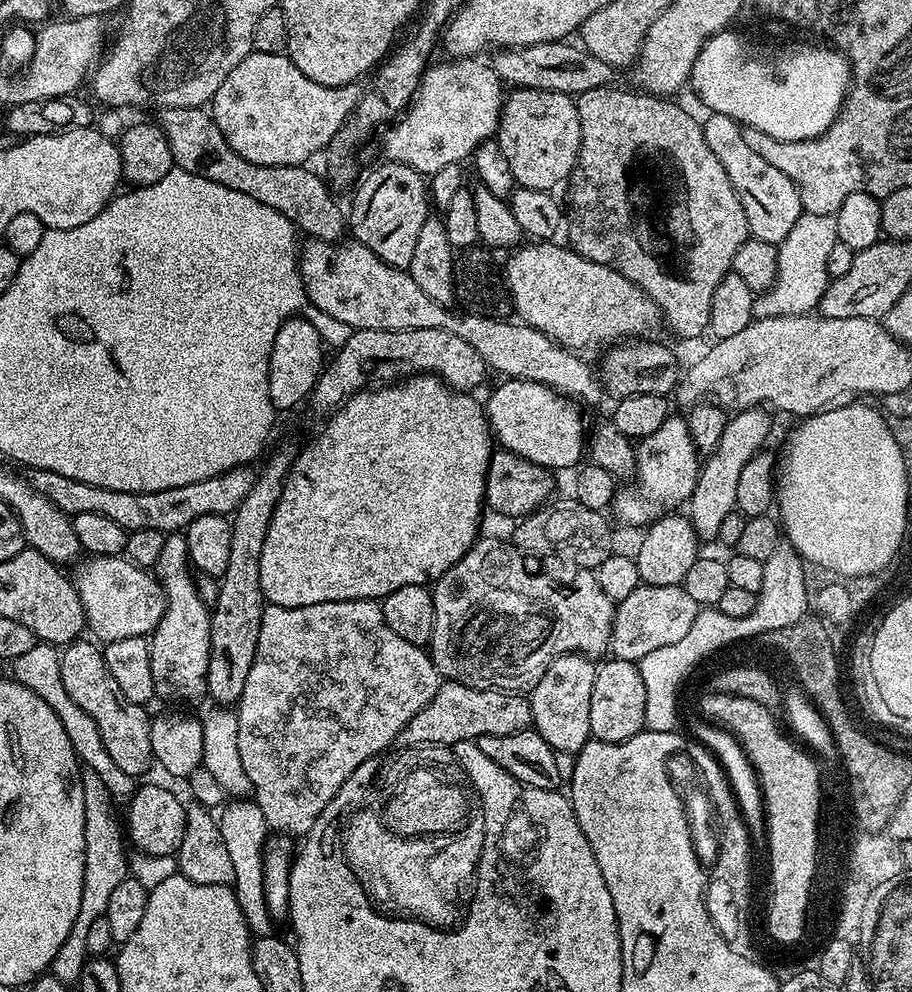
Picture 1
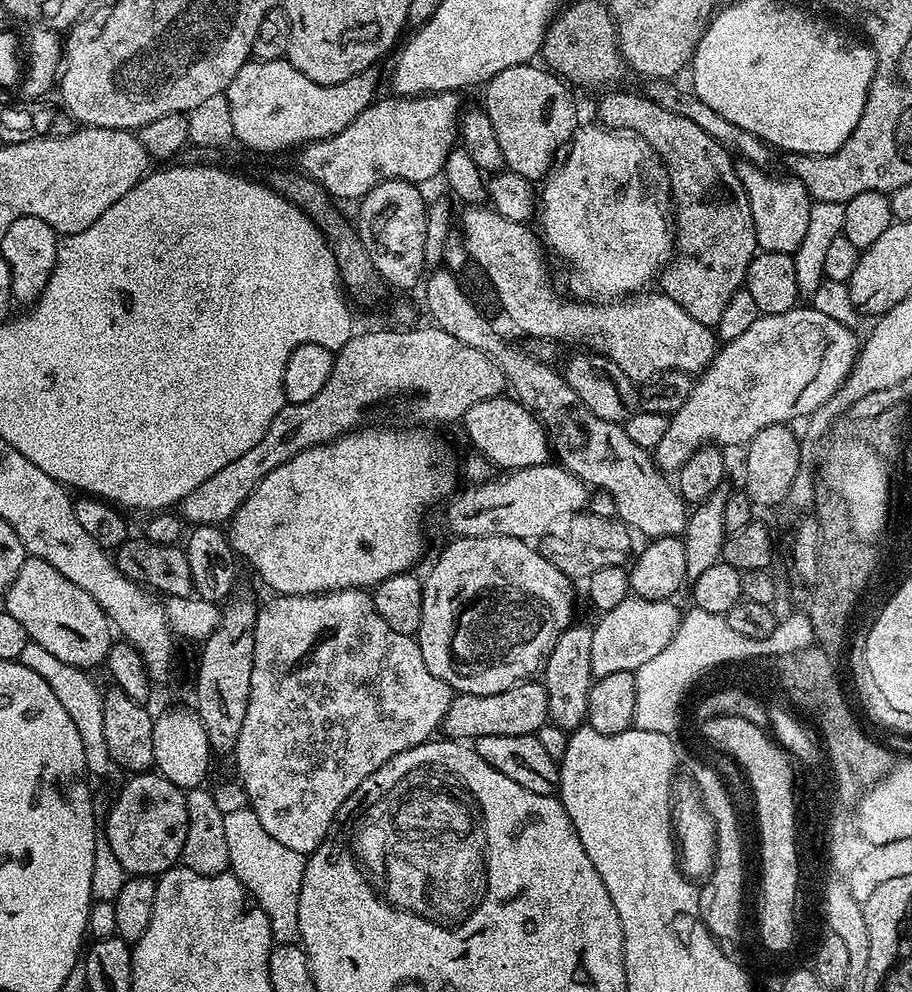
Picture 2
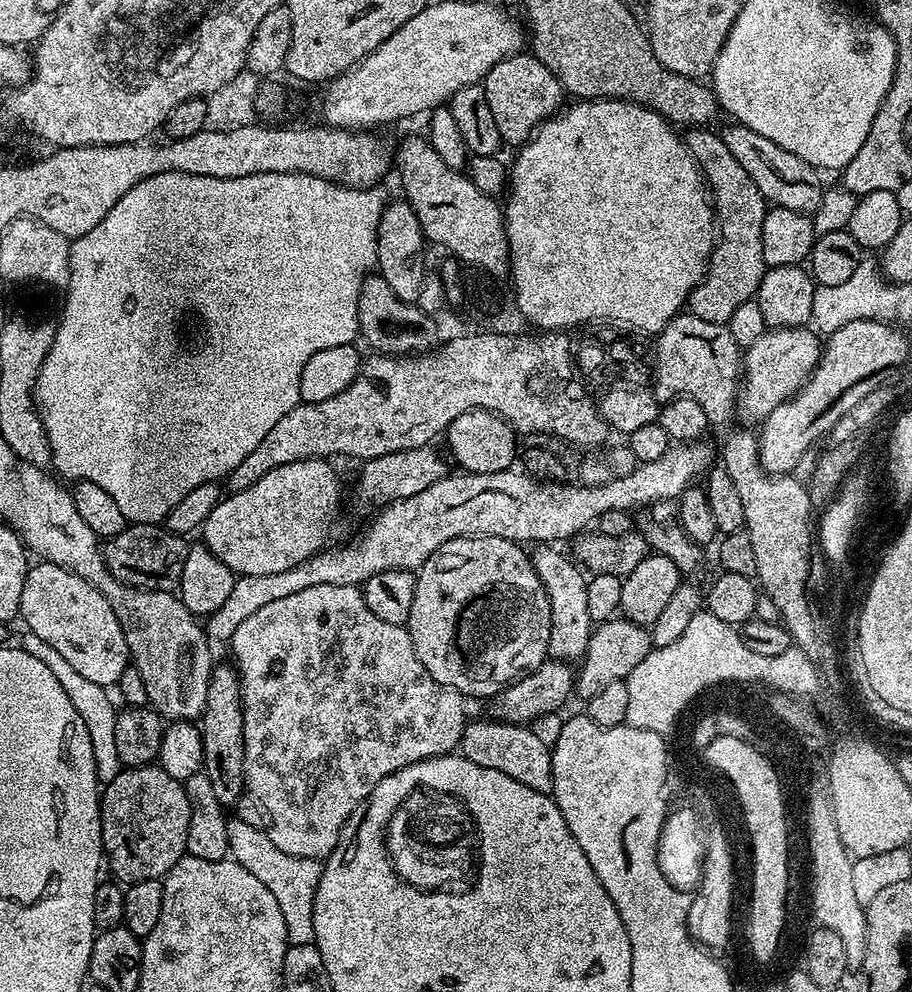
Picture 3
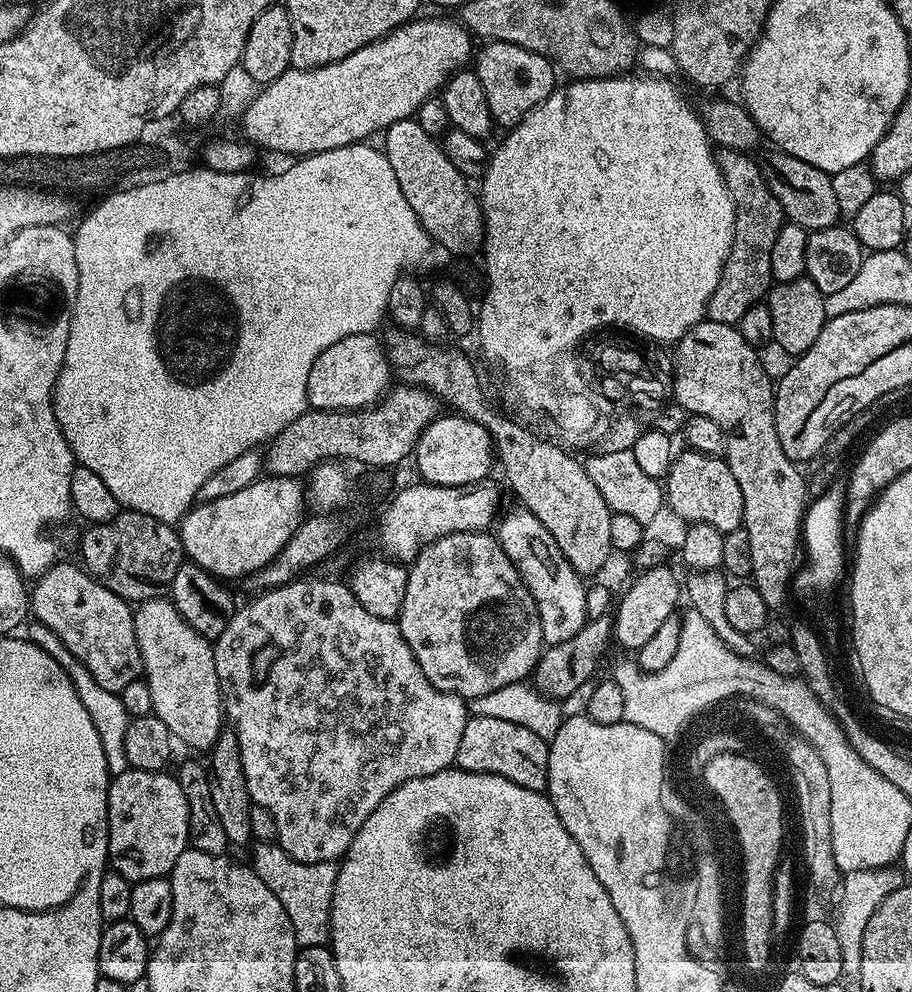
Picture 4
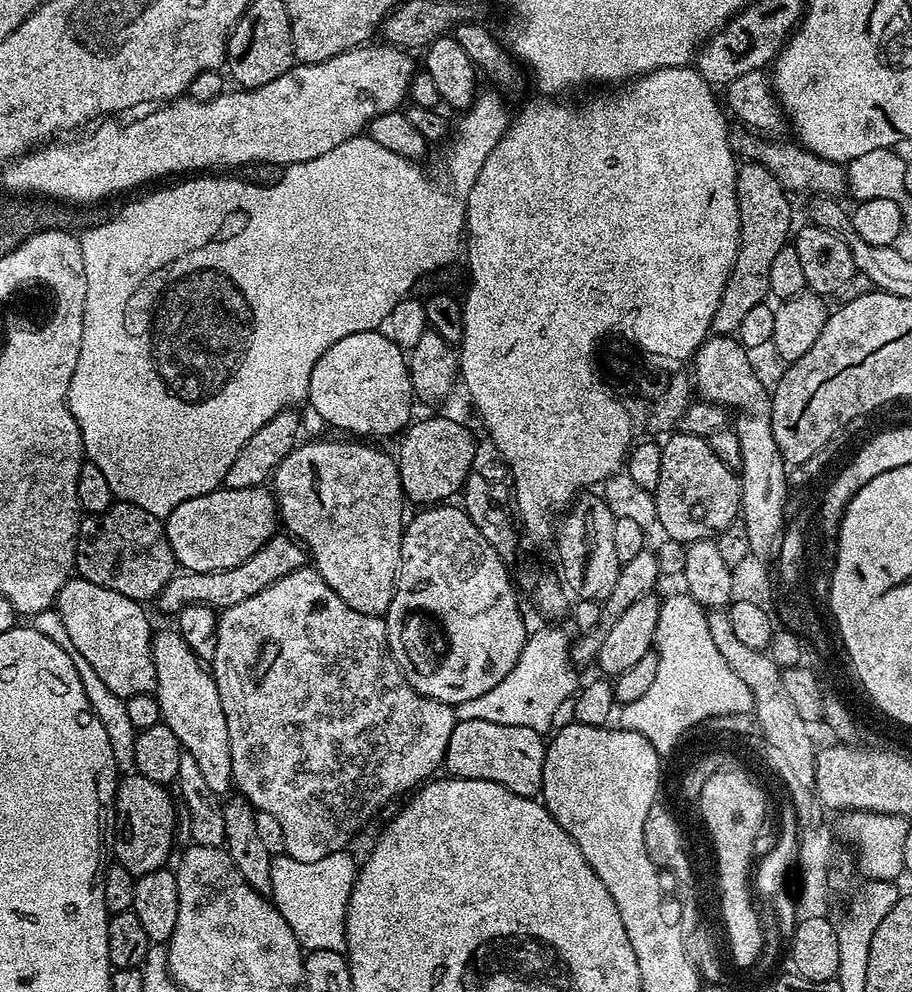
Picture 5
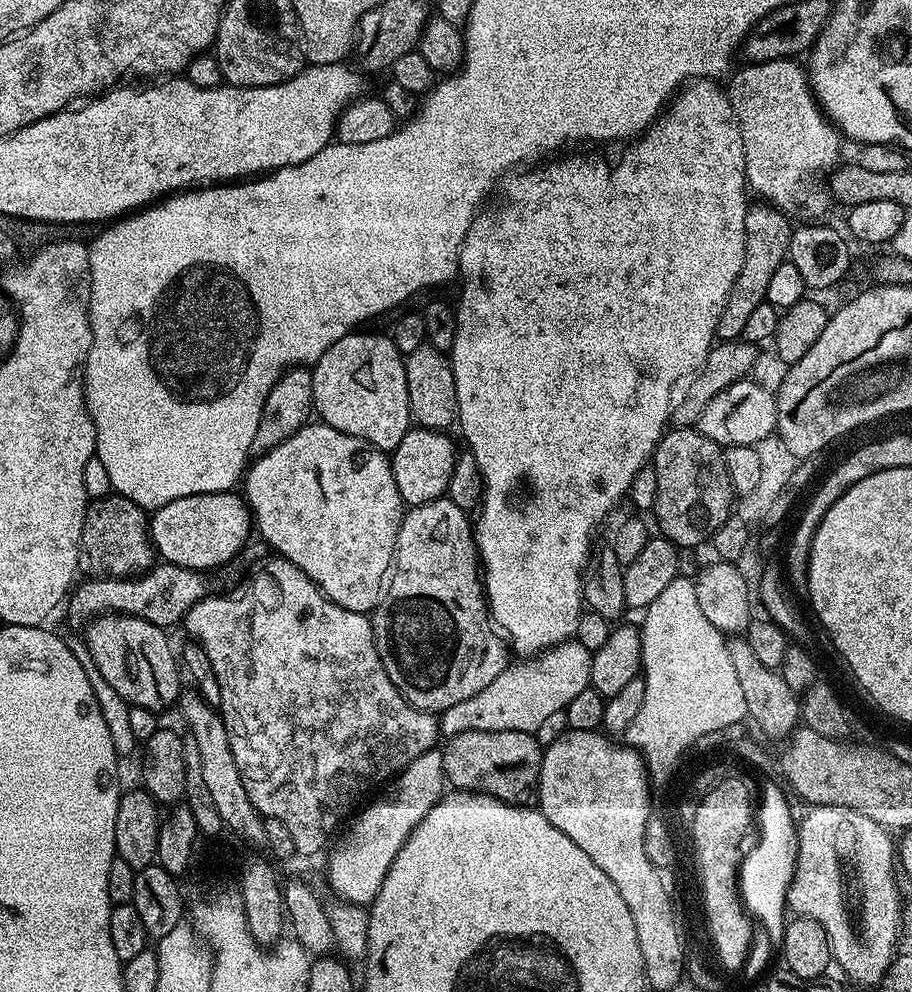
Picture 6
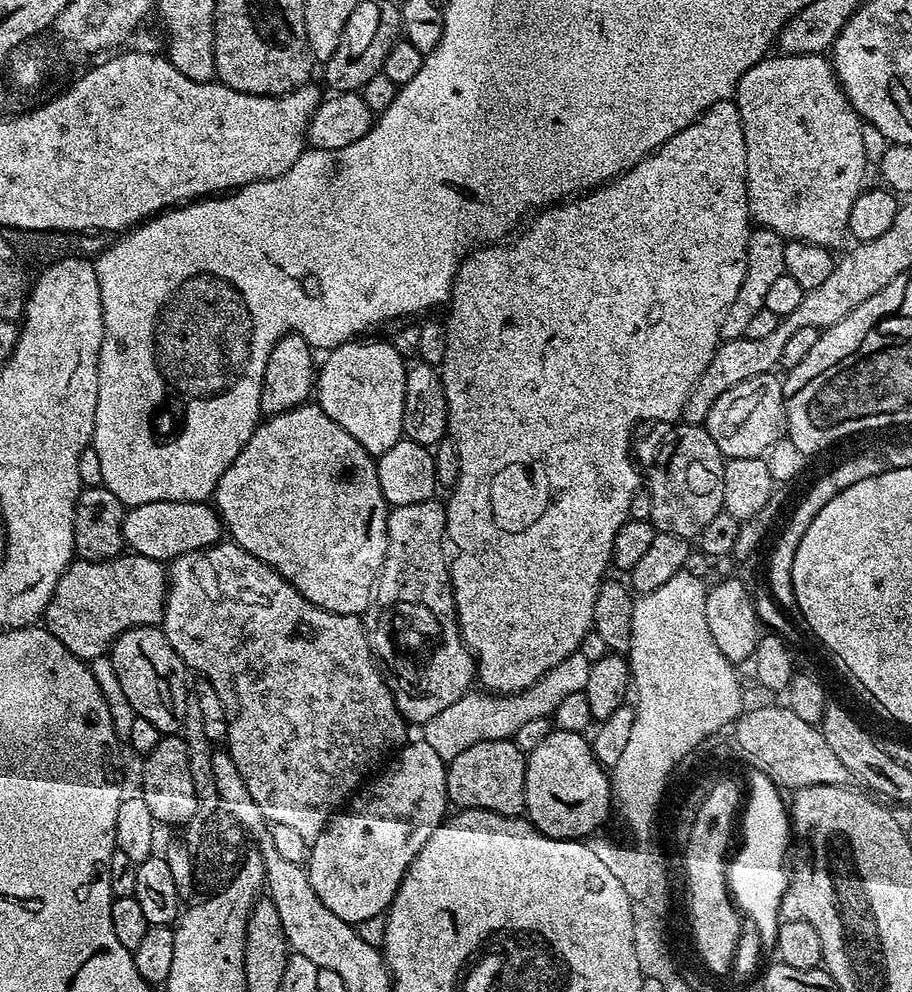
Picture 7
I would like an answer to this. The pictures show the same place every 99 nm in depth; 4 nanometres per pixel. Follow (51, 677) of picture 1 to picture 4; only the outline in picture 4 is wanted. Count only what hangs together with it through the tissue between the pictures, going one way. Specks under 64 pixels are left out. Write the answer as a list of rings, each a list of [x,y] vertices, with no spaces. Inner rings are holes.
[[[32,622],[27,625],[27,628],[27,639],[31,640],[34,646],[46,650],[46,654],[50,654],[50,658],[54,658],[58,666],[62,666],[62,670],[66,670],[66,674],[74,682],[74,690],[78,690],[78,698],[82,698],[82,706],[86,706],[86,714],[90,714],[90,719],[94,722],[94,730],[98,730],[98,738],[102,738],[102,750],[106,754],[109,773],[112,776],[122,774],[128,769],[126,730],[130,717],[126,706],[122,706],[119,695],[104,689],[103,686],[98,686],[98,682],[94,682],[94,674],[90,674],[90,670],[86,670],[86,666],[82,666],[82,662],[78,662],[78,658],[74,658],[74,654],[70,654],[66,646],[62,646],[62,638],[58,638],[58,634],[50,630],[50,626]]]

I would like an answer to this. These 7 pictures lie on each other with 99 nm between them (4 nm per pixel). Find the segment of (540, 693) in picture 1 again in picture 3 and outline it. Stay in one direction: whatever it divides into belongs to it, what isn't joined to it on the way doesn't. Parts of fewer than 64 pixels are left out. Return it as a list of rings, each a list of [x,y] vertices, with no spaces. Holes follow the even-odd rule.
[[[536,546],[531,549],[532,565],[538,578],[544,584],[546,594],[550,598],[552,625],[550,626],[550,642],[548,654],[553,660],[580,662],[584,658],[587,644],[594,631],[590,614],[586,610],[586,590],[588,580],[581,565],[566,551],[559,552],[556,546]]]

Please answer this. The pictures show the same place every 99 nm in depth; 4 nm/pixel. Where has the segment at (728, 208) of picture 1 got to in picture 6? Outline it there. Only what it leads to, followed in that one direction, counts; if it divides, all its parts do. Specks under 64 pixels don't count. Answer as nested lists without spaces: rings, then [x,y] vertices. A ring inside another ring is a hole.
[[[756,202],[749,207],[746,214],[746,250],[744,251],[742,270],[730,290],[730,298],[726,298],[726,306],[722,310],[722,318],[718,318],[718,326],[716,327],[717,341],[739,341],[742,337],[742,330],[746,326],[746,322],[750,319],[750,314],[756,307],[765,304],[766,290],[770,286],[770,277],[774,274],[774,270],[778,270],[780,264],[785,263],[792,230],[793,225],[790,223],[789,217],[785,216],[783,212],[779,212],[778,209],[773,208],[772,205]]]

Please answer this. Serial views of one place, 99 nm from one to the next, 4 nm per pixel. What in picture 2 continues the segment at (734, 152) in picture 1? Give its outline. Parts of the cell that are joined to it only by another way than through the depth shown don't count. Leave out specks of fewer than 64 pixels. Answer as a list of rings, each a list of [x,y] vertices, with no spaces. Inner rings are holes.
[[[752,163],[736,164],[738,178],[744,183],[746,194],[750,198],[750,210],[756,231],[756,247],[765,252],[794,254],[798,246],[802,246],[802,238],[806,238],[806,226],[810,226],[810,210],[814,201],[808,195],[806,186],[801,180],[795,178],[779,180],[768,172],[770,171]]]

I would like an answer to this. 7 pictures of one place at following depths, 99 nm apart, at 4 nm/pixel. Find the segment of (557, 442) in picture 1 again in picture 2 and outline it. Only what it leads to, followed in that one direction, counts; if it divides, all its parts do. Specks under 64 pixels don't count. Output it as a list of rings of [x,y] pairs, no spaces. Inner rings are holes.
[[[501,394],[486,402],[478,402],[478,406],[470,406],[462,427],[468,431],[471,447],[497,469],[515,470],[549,463],[550,441],[544,425],[511,395]]]

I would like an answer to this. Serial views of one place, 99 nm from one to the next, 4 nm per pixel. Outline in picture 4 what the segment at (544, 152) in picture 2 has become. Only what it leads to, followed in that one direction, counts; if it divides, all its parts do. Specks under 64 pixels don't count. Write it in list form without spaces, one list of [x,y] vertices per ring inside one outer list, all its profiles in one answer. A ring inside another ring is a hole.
[[[488,40],[485,48],[475,53],[474,71],[478,82],[482,82],[482,90],[486,94],[486,102],[490,105],[490,114],[497,125],[515,126],[519,120],[526,118],[534,106],[538,106],[553,88],[557,87],[557,69],[547,56],[534,50],[526,50],[517,44]]]

